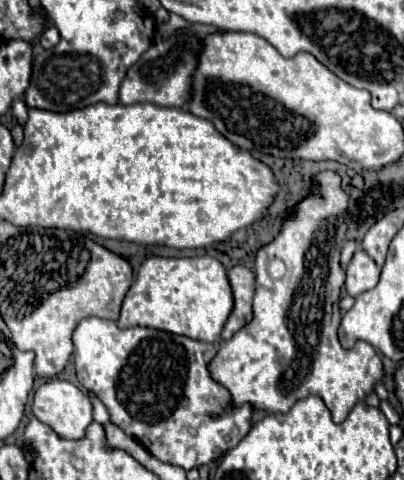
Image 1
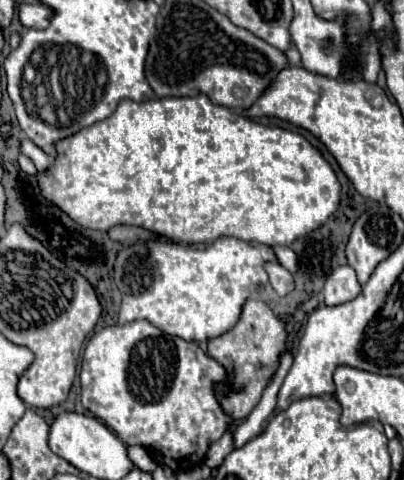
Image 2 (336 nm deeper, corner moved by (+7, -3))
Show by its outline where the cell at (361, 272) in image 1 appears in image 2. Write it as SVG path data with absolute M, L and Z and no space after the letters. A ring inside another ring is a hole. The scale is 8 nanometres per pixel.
M349 265L333 269L333 273L325 279L325 285L323 285L325 303L329 307L347 303L347 301L355 299L359 293L361 293L361 285L357 281L355 271Z

